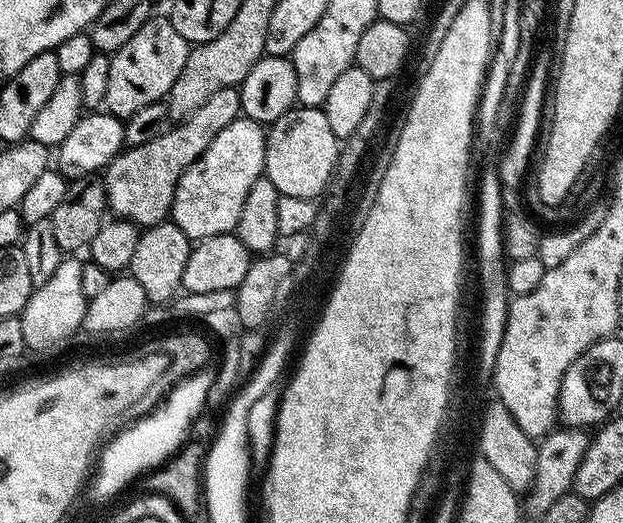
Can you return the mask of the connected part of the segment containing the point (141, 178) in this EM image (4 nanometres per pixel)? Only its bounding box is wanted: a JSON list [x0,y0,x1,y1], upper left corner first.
[104,87,242,228]

